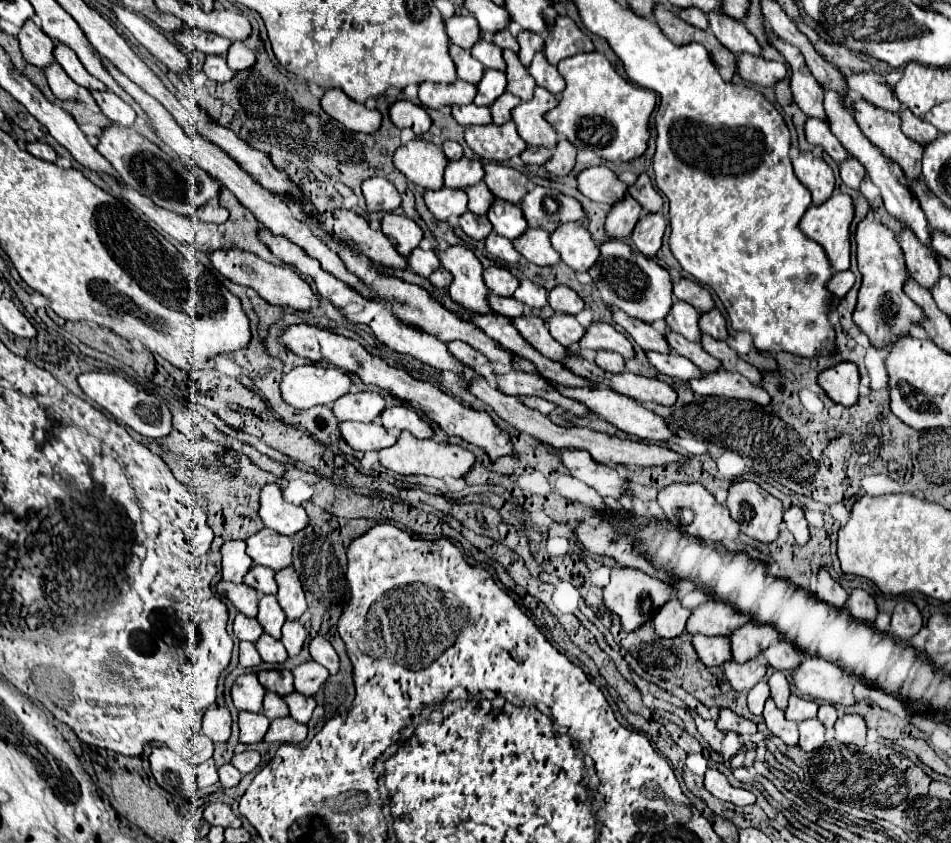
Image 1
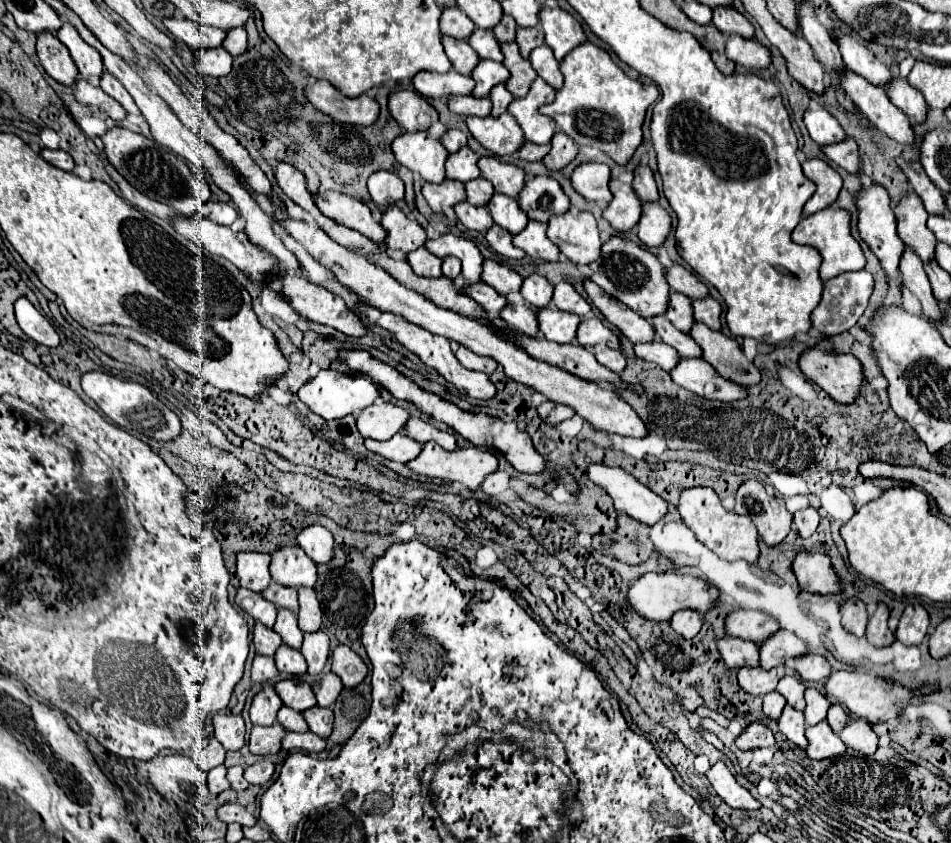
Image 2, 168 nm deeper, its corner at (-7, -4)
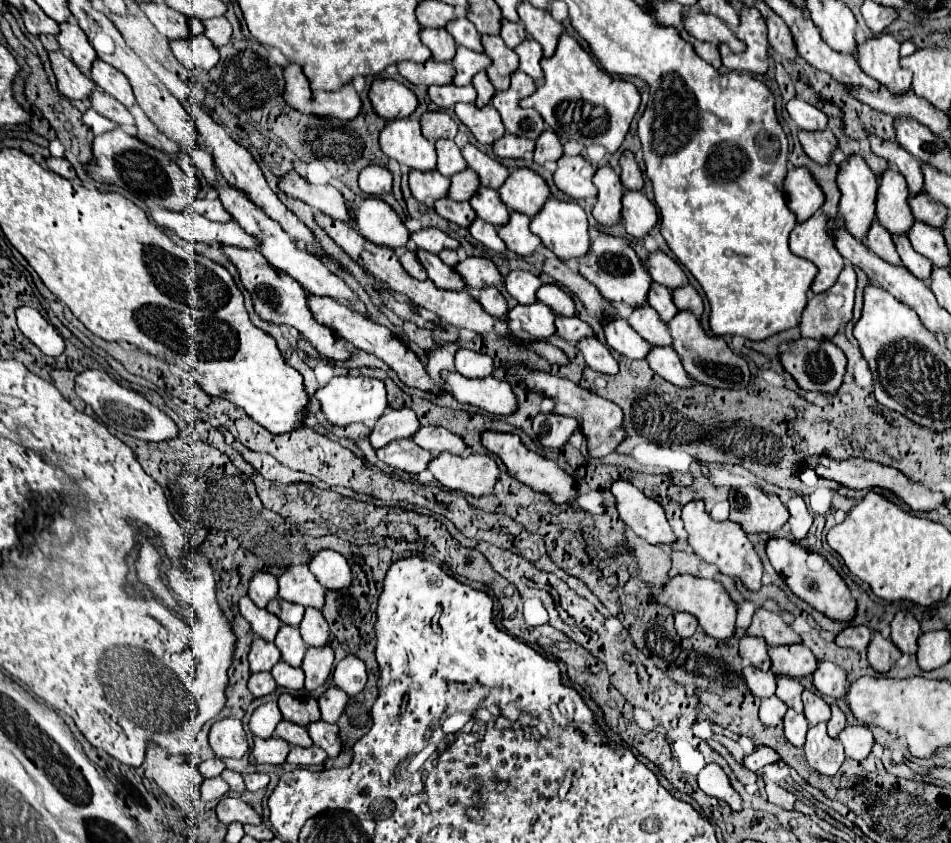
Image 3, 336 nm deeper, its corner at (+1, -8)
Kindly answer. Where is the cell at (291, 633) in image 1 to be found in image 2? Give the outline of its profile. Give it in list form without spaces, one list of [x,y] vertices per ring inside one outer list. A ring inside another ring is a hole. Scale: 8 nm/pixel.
[[[322,630],[320,632],[312,632],[312,634],[304,634],[304,644],[302,644],[302,650],[300,650],[308,662],[308,674],[312,676],[318,676],[324,666],[326,666],[326,660],[330,656],[330,638],[328,634],[324,634]]]

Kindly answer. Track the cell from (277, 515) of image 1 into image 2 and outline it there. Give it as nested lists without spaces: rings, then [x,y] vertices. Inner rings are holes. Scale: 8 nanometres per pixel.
[[[314,524],[314,526],[298,530],[298,544],[316,564],[330,564],[332,562],[334,536],[324,526]]]

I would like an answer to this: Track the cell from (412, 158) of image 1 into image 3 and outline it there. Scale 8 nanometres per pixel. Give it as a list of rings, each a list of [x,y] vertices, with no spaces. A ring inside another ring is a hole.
[[[414,118],[390,122],[380,132],[380,146],[388,158],[412,170],[430,172],[436,168],[434,144],[422,136],[420,122]]]

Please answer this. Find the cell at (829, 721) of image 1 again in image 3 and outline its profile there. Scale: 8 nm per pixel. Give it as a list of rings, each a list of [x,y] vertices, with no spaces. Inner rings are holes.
[[[834,704],[834,706],[832,706],[832,718],[828,720],[828,734],[830,734],[832,738],[836,738],[836,736],[844,730],[844,726],[846,726],[844,712]]]

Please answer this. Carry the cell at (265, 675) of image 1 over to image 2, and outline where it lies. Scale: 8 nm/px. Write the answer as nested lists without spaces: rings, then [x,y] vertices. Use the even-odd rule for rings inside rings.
[[[298,678],[280,680],[280,682],[274,684],[274,688],[276,688],[278,696],[282,698],[282,702],[288,708],[296,710],[296,712],[304,712],[304,710],[308,710],[308,708],[312,708],[312,706],[318,704],[316,696],[312,692],[312,686],[306,684],[306,682],[302,682],[302,680],[298,680]]]

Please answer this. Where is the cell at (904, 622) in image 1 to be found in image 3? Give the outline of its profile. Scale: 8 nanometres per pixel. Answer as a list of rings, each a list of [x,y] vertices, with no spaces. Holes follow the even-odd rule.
[[[900,610],[896,612],[894,620],[892,620],[892,642],[896,644],[896,648],[900,652],[906,652],[906,654],[916,654],[918,650],[918,636],[920,636],[920,624],[918,620],[906,612],[906,610]]]

